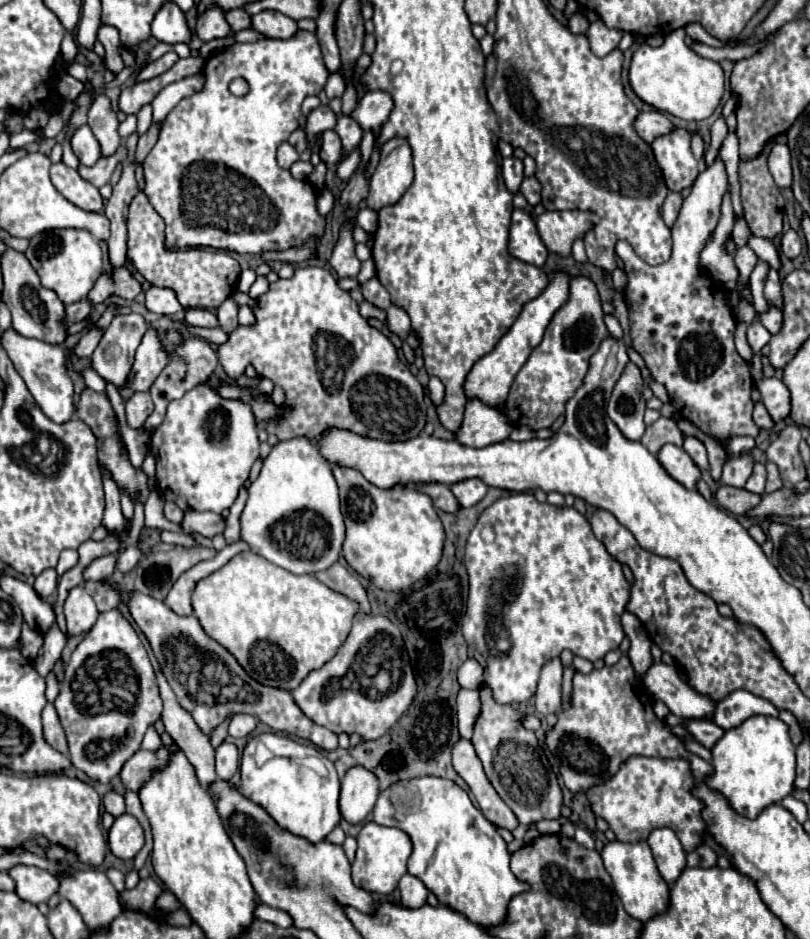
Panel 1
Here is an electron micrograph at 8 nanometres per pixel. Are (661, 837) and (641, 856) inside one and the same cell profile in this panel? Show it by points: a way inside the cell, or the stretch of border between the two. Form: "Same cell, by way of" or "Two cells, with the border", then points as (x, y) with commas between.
Two cells, with the border (647, 841), (647, 843), (650, 845), (656, 866), (658, 867), (658, 872), (660, 873), (660, 876), (662, 876), (662, 878), (669, 885)

